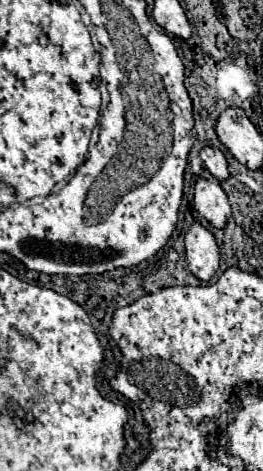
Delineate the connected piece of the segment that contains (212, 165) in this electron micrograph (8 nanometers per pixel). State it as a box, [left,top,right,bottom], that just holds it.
[199,146,229,180]

